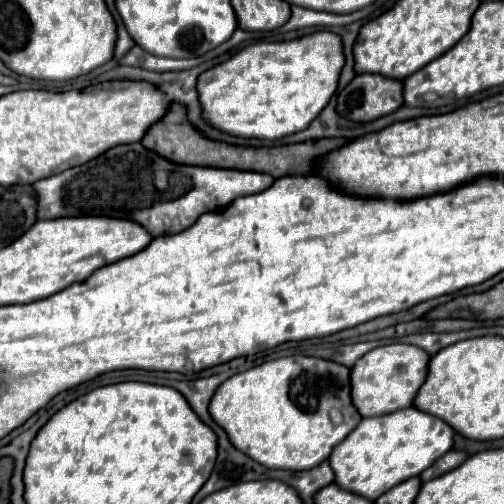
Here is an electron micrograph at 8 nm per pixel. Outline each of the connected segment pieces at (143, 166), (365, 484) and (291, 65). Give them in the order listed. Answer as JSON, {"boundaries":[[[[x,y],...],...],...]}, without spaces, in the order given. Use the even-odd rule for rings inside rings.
{"boundaries":[[[[121,144],[105,154],[89,160],[83,166],[69,168],[61,174],[41,178],[33,184],[39,196],[39,220],[61,216],[115,216],[143,224],[153,236],[177,234],[195,224],[207,210],[215,212],[231,204],[239,196],[249,196],[267,190],[273,176],[249,170],[207,168],[169,162],[143,144]],[[171,174],[171,180],[169,180]],[[111,184],[111,196],[109,196]],[[89,198],[89,212],[87,212]]],[[[415,406],[379,418],[363,418],[351,436],[337,444],[329,456],[335,484],[367,500],[377,500],[389,488],[419,476],[439,456],[449,452],[453,448],[453,434],[455,432],[449,424],[417,410]]],[[[327,30],[289,42],[249,44],[199,76],[197,90],[205,120],[233,136],[261,140],[277,140],[305,130],[335,94],[343,64],[341,36]]]]}

